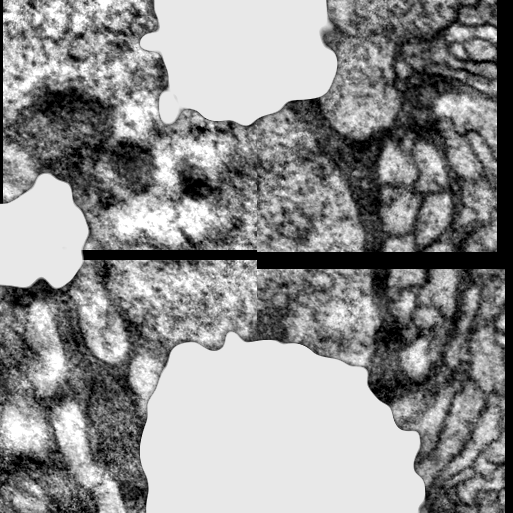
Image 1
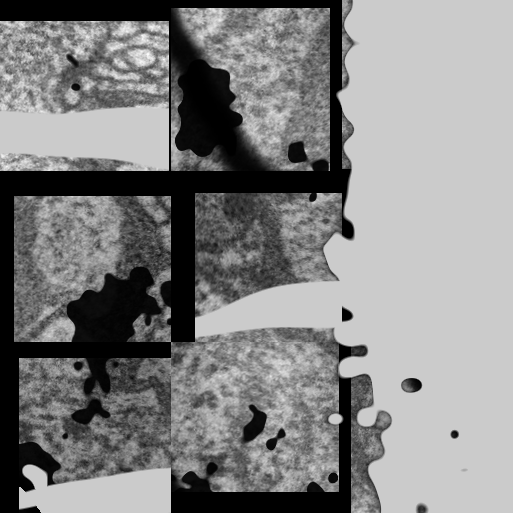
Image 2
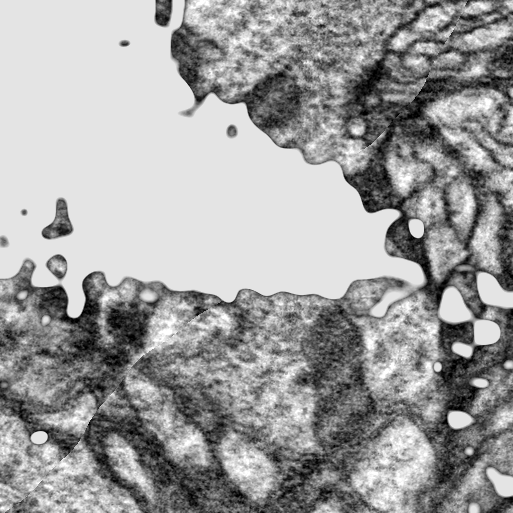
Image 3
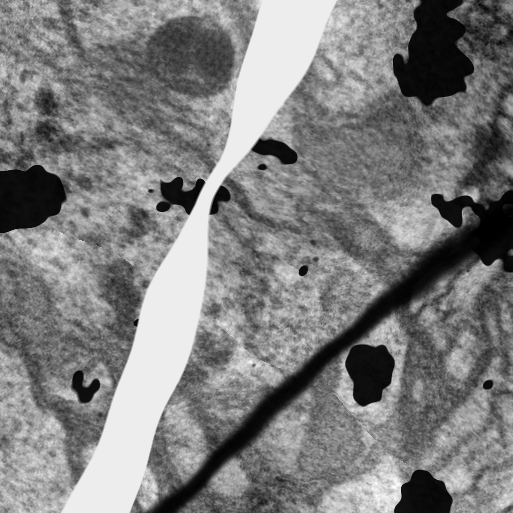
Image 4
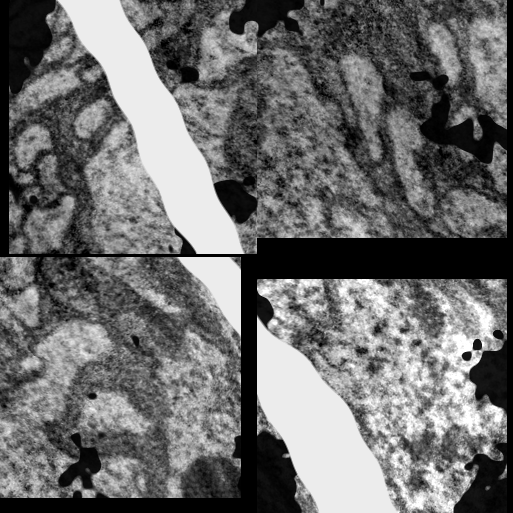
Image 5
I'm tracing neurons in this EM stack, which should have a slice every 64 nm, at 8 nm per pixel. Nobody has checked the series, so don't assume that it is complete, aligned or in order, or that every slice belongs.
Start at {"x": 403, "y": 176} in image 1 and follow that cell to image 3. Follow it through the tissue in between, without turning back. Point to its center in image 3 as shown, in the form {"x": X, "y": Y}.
{"x": 404, "y": 174}

